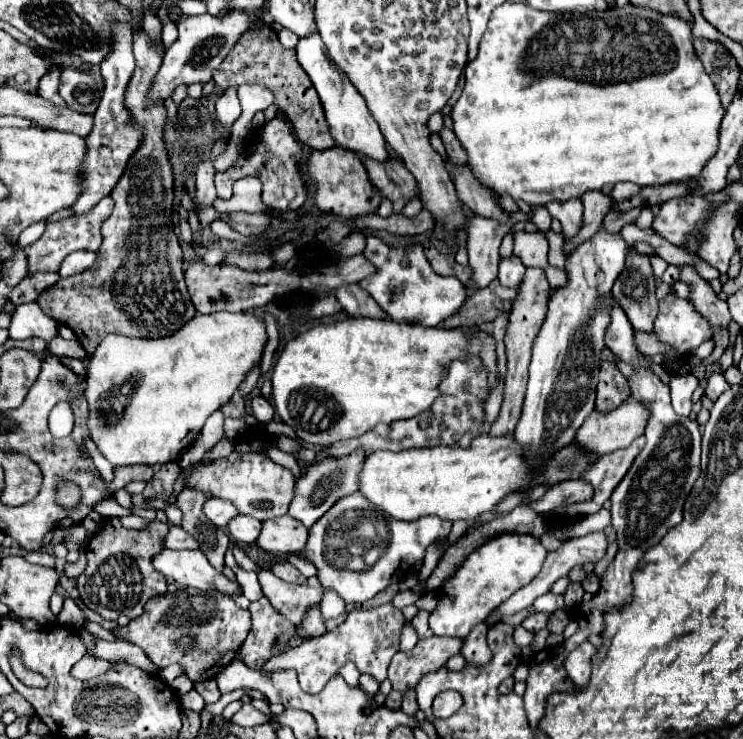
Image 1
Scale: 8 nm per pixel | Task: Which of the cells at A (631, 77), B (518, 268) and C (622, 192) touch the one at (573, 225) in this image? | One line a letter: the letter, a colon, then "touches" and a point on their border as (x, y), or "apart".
A: touches (562, 200)
B: apart
C: apart

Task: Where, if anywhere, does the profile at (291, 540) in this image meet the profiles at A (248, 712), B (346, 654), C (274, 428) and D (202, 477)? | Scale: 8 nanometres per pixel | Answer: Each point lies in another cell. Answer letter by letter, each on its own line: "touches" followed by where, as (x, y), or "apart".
A: apart
B: apart
C: apart
D: touches (275, 517)

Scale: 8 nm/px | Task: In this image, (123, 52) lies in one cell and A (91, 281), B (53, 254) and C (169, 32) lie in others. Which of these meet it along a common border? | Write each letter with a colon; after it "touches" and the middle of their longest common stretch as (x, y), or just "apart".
A: touches (131, 113)
B: touches (92, 208)
C: apart

